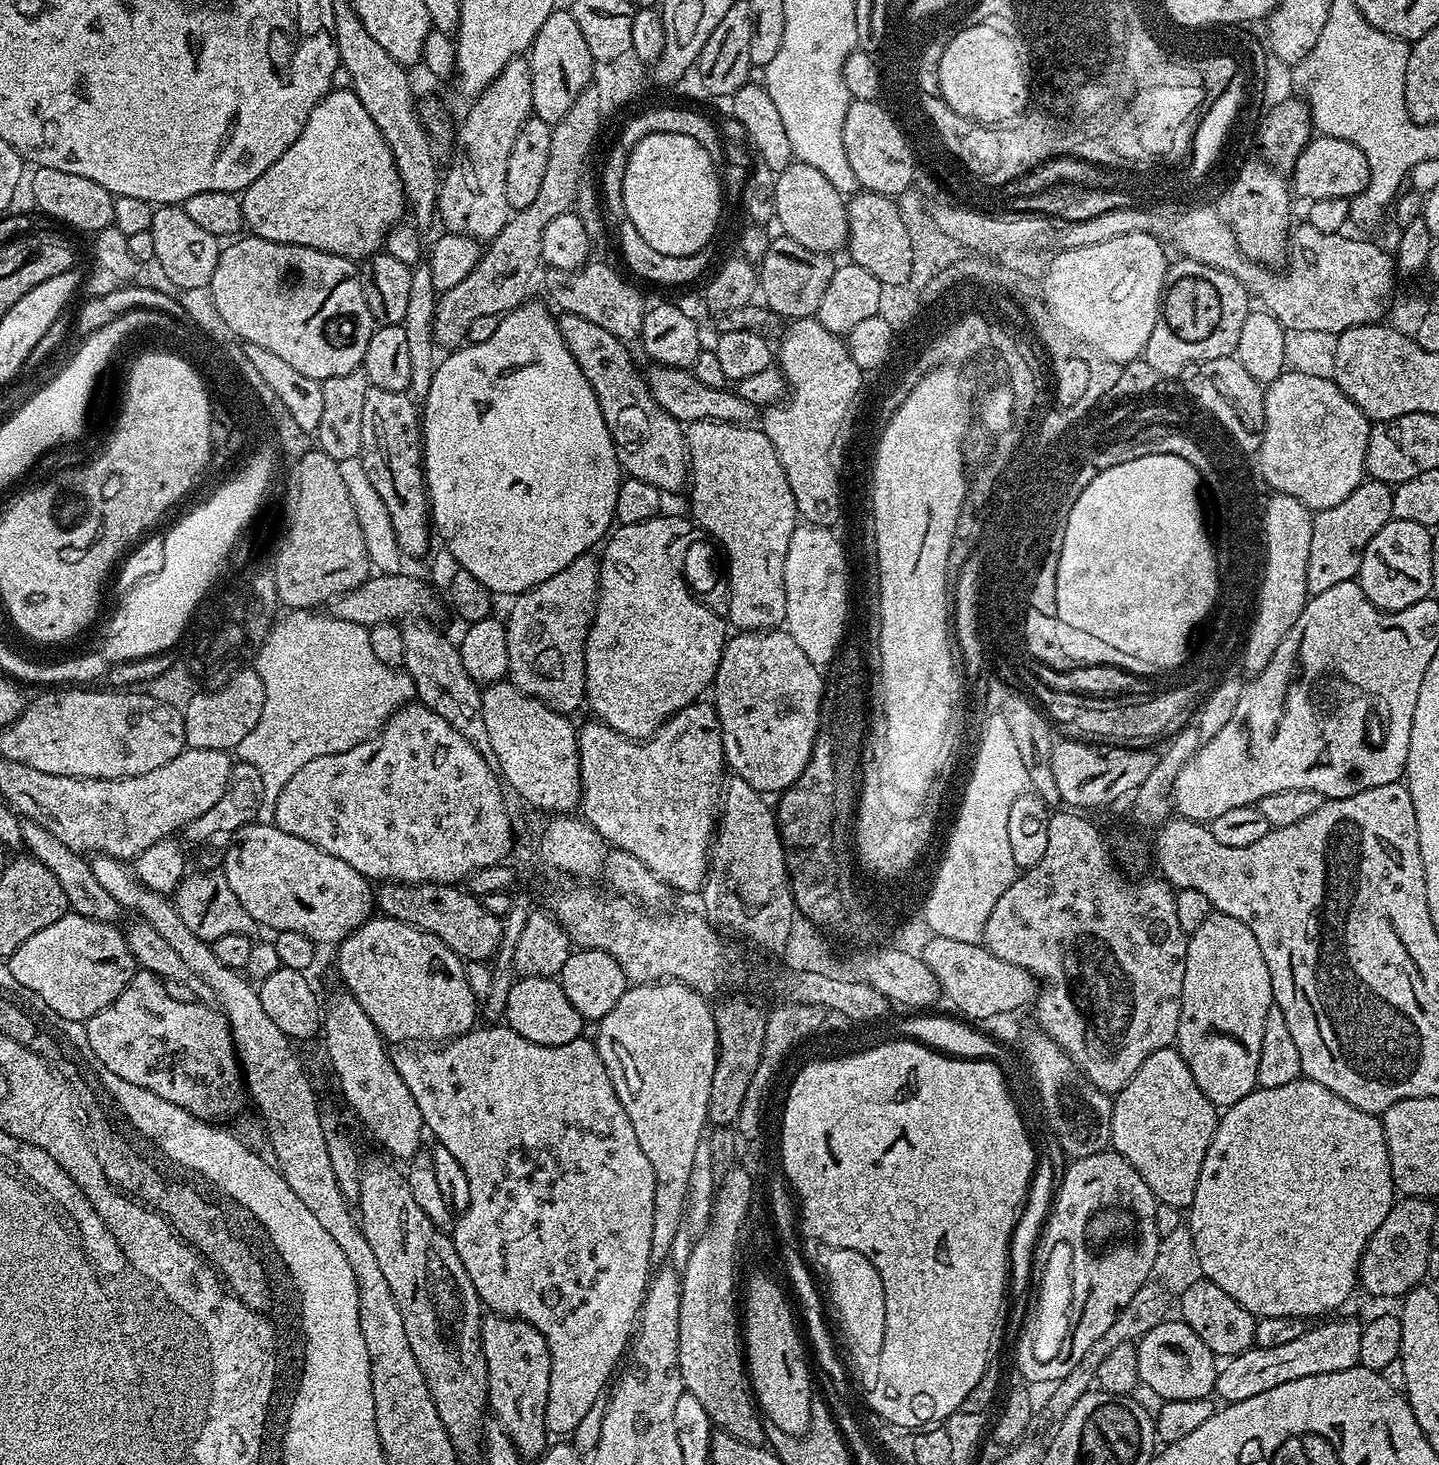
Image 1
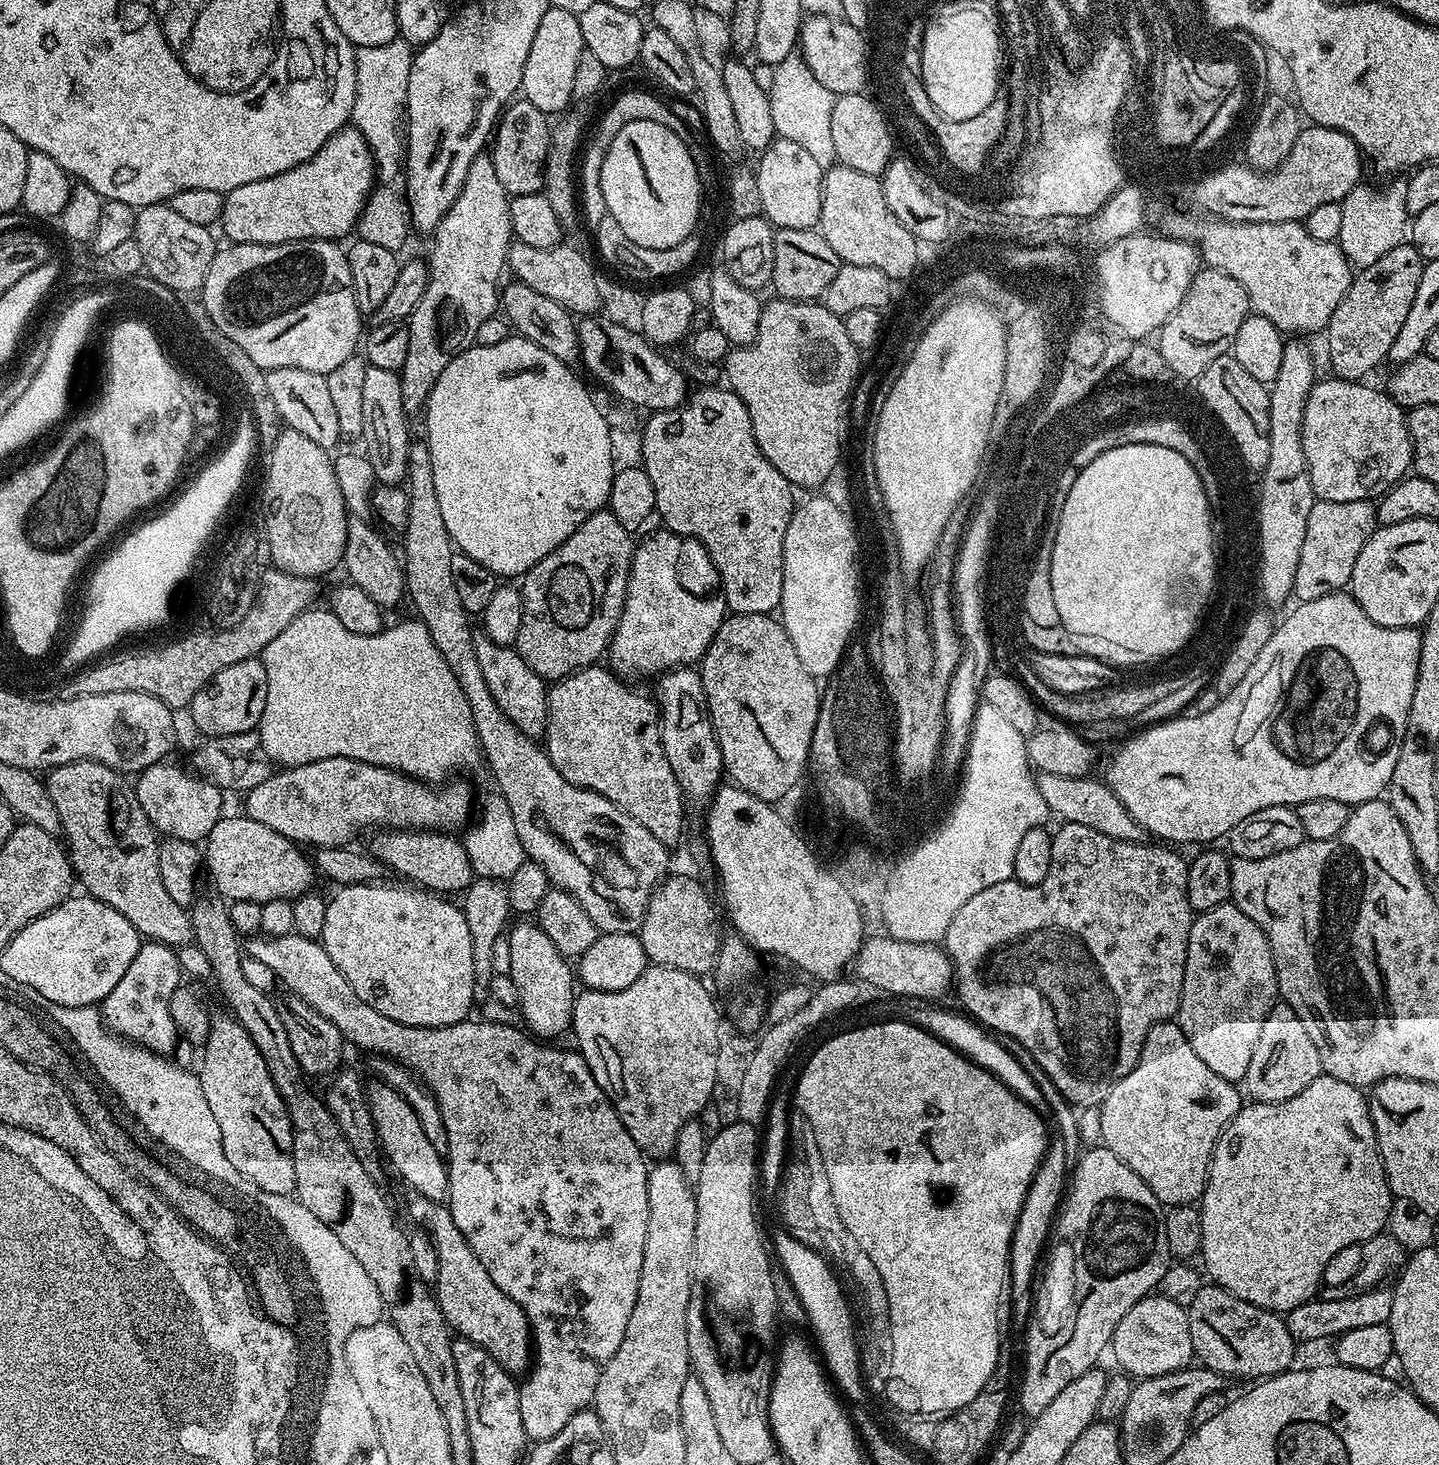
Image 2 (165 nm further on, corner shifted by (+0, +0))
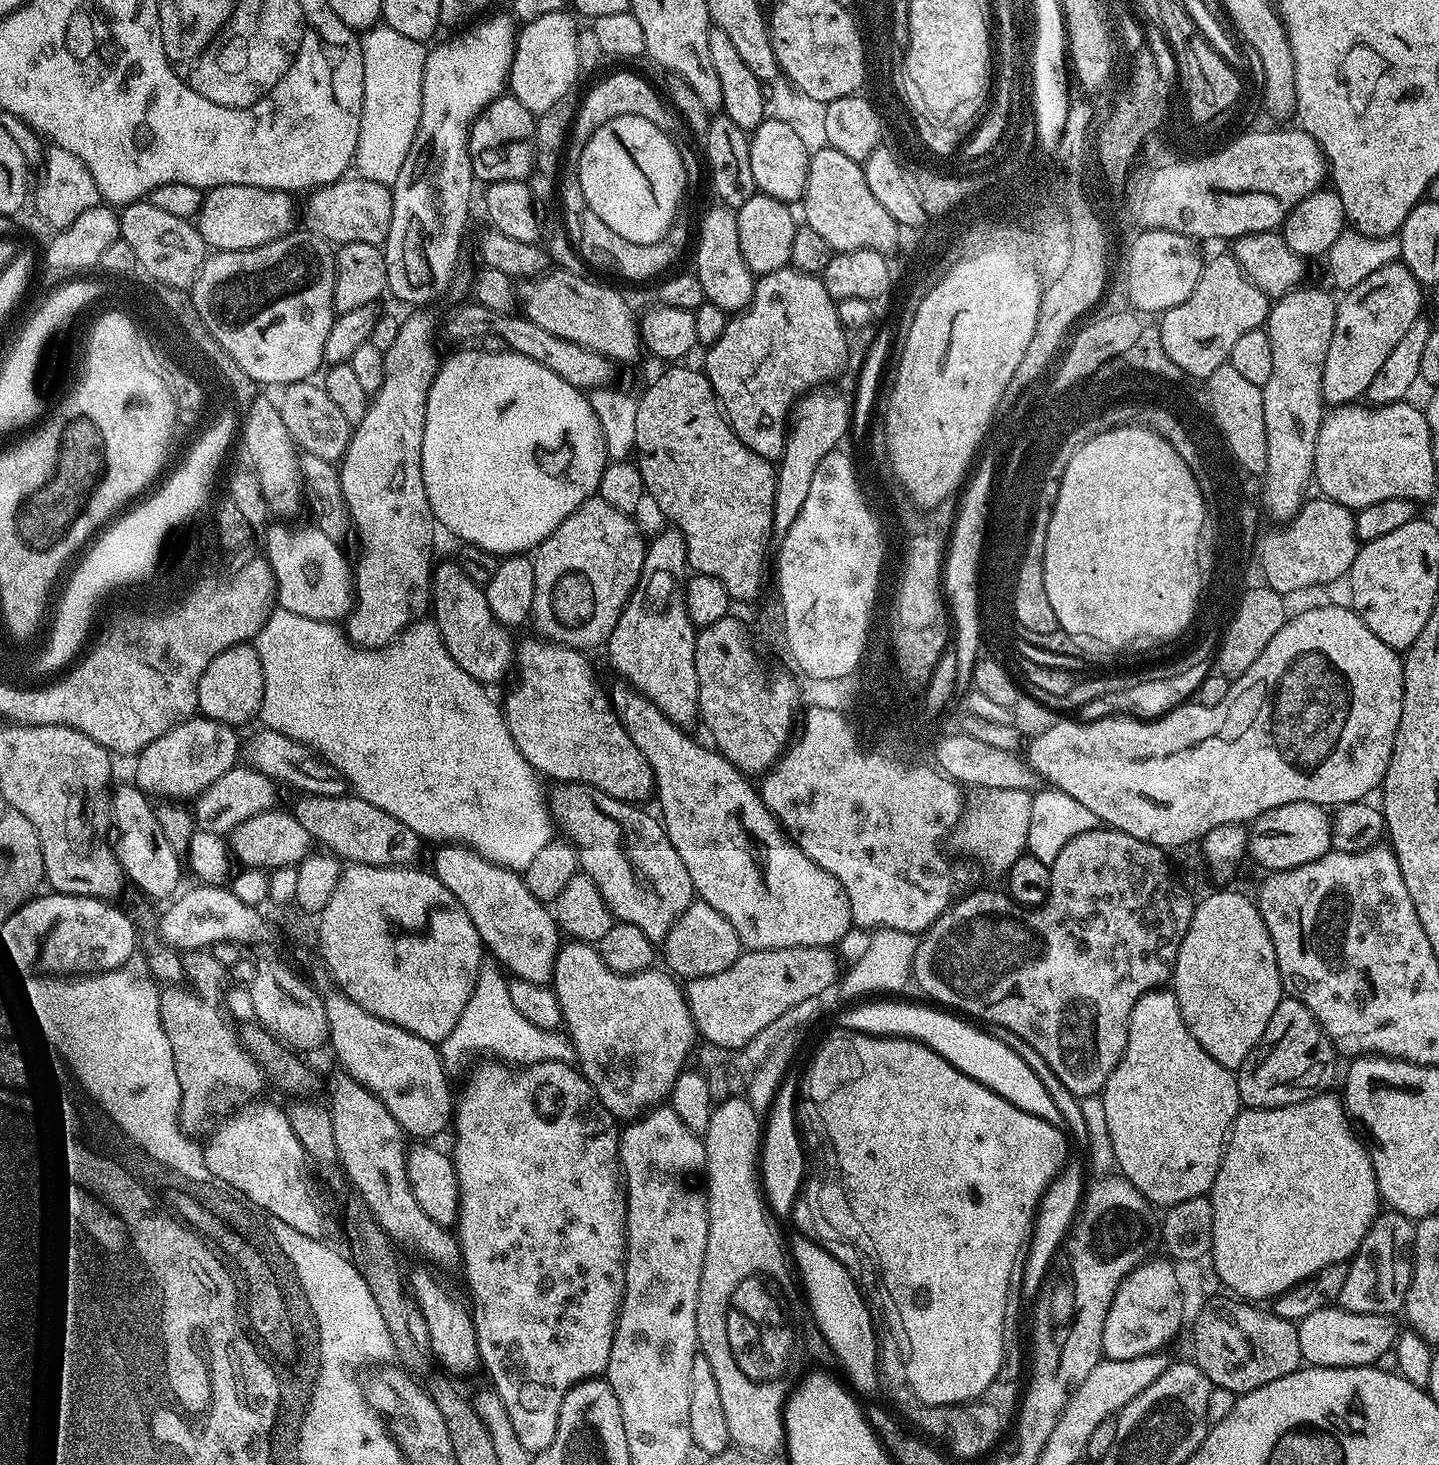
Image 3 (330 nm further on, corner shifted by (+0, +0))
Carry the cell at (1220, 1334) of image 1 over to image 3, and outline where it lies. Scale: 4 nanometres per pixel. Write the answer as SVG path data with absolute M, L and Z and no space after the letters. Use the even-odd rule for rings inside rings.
M1236 1298L1228 1300L1213 1299L1205 1303L1196 1321L1192 1324L1192 1352L1194 1363L1206 1374L1206 1378L1217 1388L1225 1388L1237 1394L1258 1390L1274 1378L1286 1378L1286 1374L1297 1372L1302 1366L1303 1356L1299 1346L1299 1330L1293 1321L1277 1316L1252 1302L1241 1302Z

